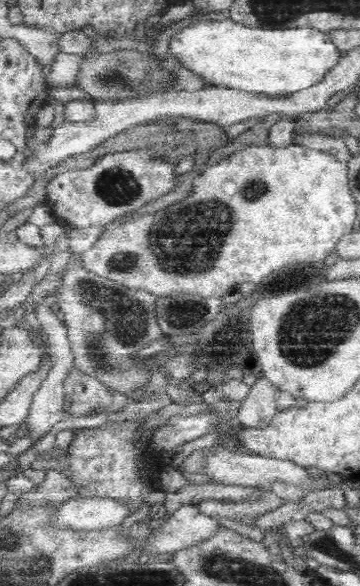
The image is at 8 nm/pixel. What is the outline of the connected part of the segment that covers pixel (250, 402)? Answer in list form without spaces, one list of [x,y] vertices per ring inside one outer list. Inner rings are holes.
[[[257,380],[241,403],[236,418],[245,430],[266,429],[276,413],[277,390],[270,382]]]

